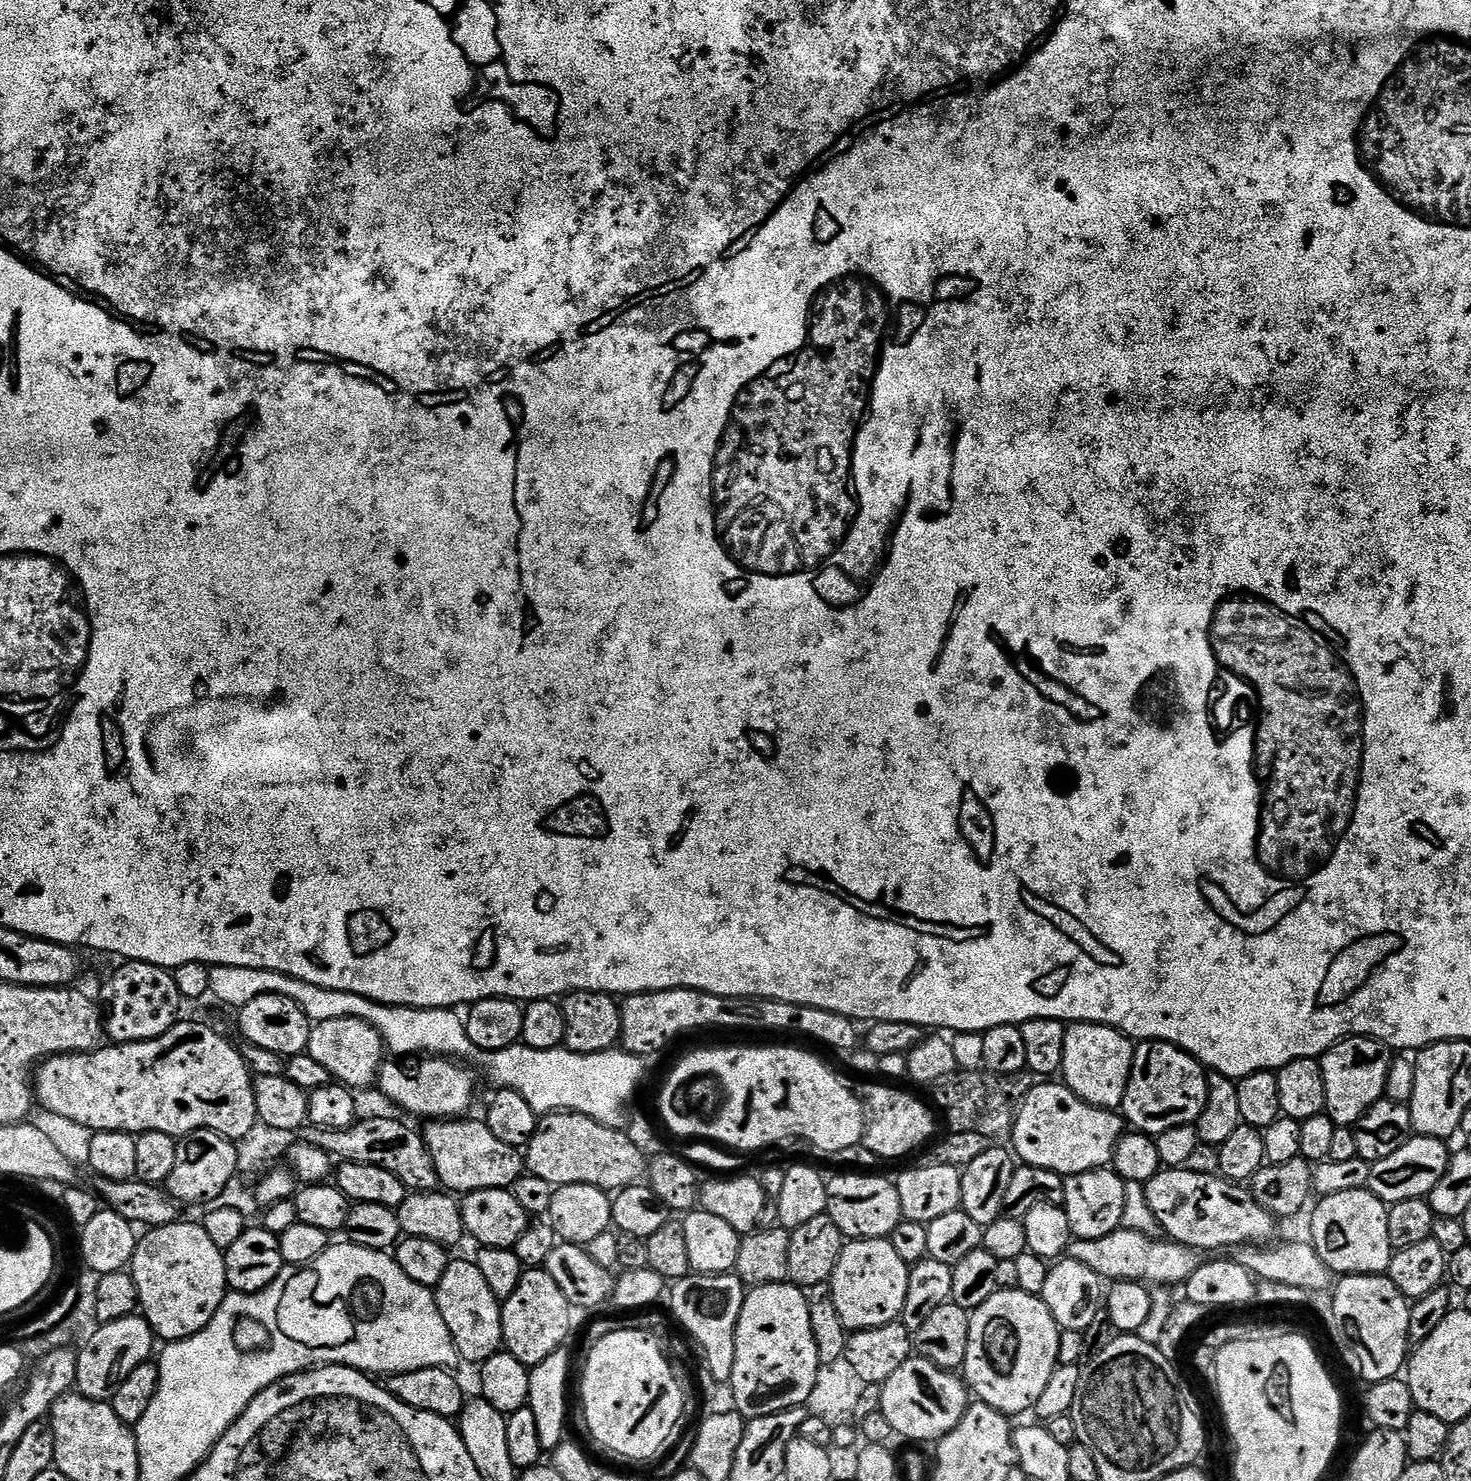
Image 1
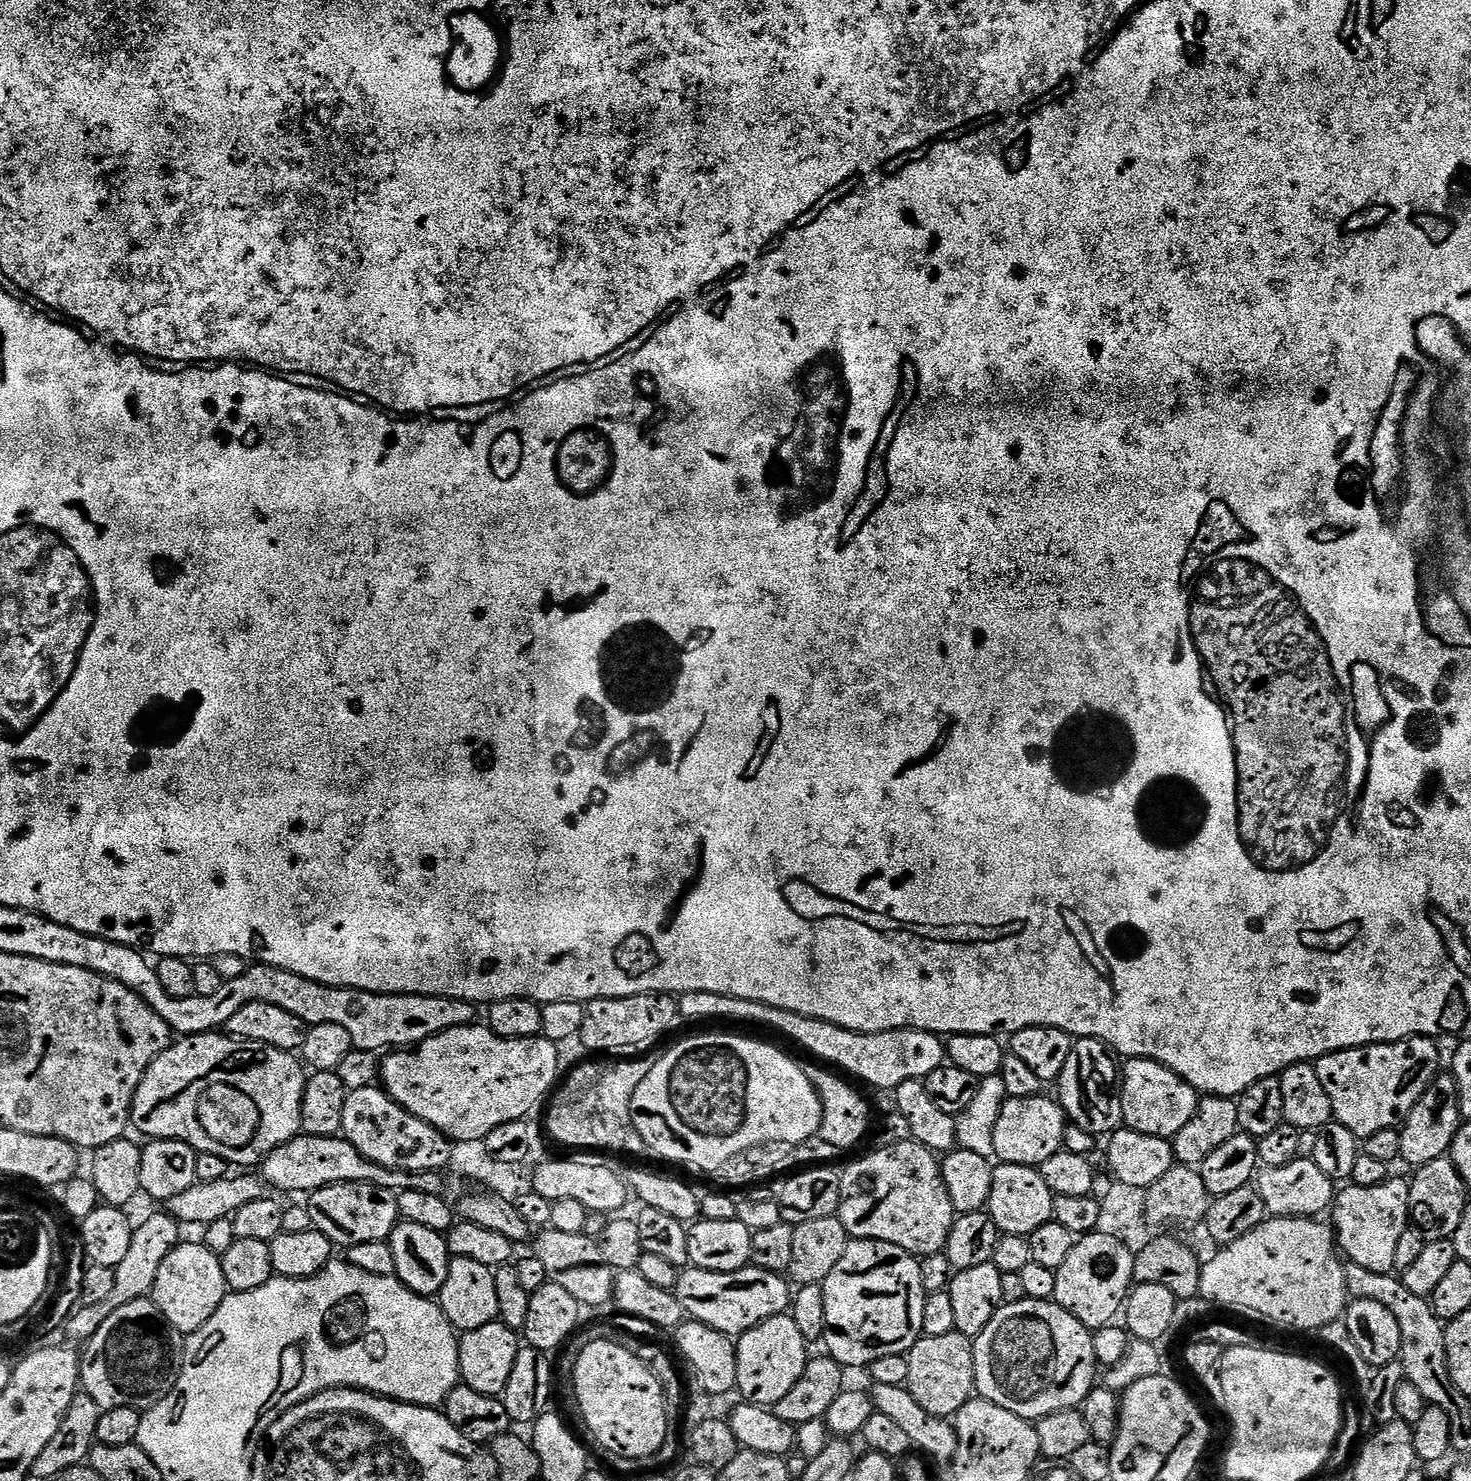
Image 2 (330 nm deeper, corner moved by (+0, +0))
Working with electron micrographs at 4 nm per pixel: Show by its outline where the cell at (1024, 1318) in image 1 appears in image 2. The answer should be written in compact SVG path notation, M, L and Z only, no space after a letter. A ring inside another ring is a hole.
M1019 1299L1013 1304L1008 1302L1001 1306L994 1318L990 1318L986 1330L982 1330L982 1334L975 1337L972 1349L979 1399L994 1402L1002 1406L1002 1410L1010 1410L1010 1414L1018 1414L1029 1422L1041 1420L1043 1416L1067 1408L1079 1409L1098 1380L1093 1333L1085 1324L1078 1322L1074 1314L1070 1314L1052 1300Z

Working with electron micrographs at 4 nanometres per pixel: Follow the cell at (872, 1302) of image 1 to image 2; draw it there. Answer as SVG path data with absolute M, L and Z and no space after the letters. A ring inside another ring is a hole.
M849 1239L846 1254L838 1261L838 1266L823 1282L826 1298L826 1330L823 1343L828 1344L827 1355L833 1356L845 1369L867 1369L878 1358L890 1358L890 1354L903 1356L919 1342L923 1333L922 1312L926 1310L928 1296L922 1286L920 1260L911 1252L902 1250L890 1242L877 1240Z

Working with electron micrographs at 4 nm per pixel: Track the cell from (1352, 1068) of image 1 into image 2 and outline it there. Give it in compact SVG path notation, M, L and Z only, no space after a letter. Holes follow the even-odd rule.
M1410 1036L1407 1040L1399 1040L1393 1044L1368 1044L1364 1048L1347 1048L1341 1052L1331 1052L1315 1061L1318 1078L1326 1094L1330 1094L1330 1106L1335 1123L1346 1126L1357 1138L1367 1138L1370 1134L1378 1134L1378 1130L1399 1129L1404 1119L1418 1106L1418 1098L1426 1094L1426 1090L1441 1075L1440 1048L1430 1036Z

